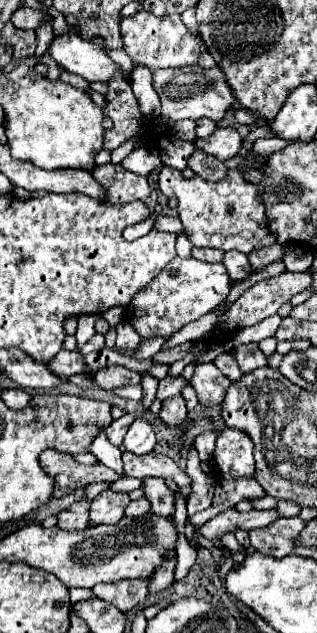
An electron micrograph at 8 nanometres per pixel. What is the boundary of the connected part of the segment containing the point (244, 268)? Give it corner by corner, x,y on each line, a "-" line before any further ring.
224,252
224,266
228,270
228,276
232,280
244,280
246,276
250,276
250,264
248,264
248,256
242,252

